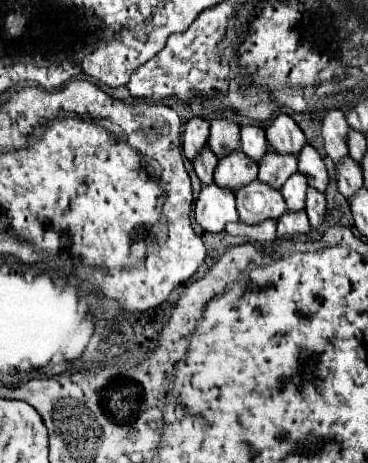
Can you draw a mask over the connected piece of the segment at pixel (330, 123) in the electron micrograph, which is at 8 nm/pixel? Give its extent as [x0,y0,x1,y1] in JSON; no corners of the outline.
[321,110,349,164]

